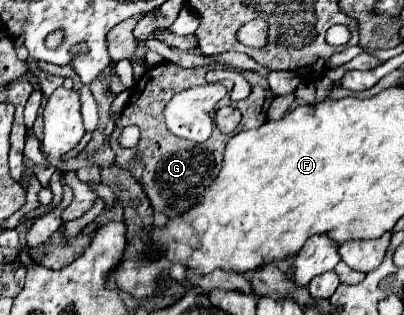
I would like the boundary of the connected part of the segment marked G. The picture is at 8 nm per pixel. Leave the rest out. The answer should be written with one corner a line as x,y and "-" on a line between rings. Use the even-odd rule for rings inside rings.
161,63
161,65
147,69
145,75
133,85
131,99
123,109
123,119
111,137
111,147
117,155
115,165
129,171
131,177
143,187
153,211
165,213
167,217
177,217
177,215
181,215
181,209
191,209
199,203
199,193
203,195
207,191
209,183
213,183
217,179
221,165
223,165
225,145
231,139
231,135
225,135
219,131
219,127
215,127
209,141
195,143
189,139
175,137
165,127
163,109
169,103
169,99
175,93
179,93
183,87
205,83
205,73
207,73
207,67
183,69
175,63
-
125,125
137,125
141,131
141,139
139,139
137,147
133,147
133,149
125,149
119,143
119,135
-
135,153
143,155
143,161
137,165
133,163

